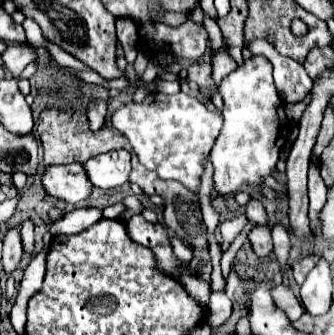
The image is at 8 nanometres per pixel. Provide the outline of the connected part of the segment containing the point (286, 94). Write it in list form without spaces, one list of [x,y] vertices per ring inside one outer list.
[[[253,38],[247,48],[253,54],[263,54],[271,60],[277,92],[281,94],[281,98],[287,104],[289,102],[299,102],[299,100],[309,96],[309,90],[311,90],[313,84],[311,84],[311,78],[305,72],[305,68],[299,62],[281,56],[277,50],[273,50],[273,46],[267,44],[267,40],[255,40]]]

